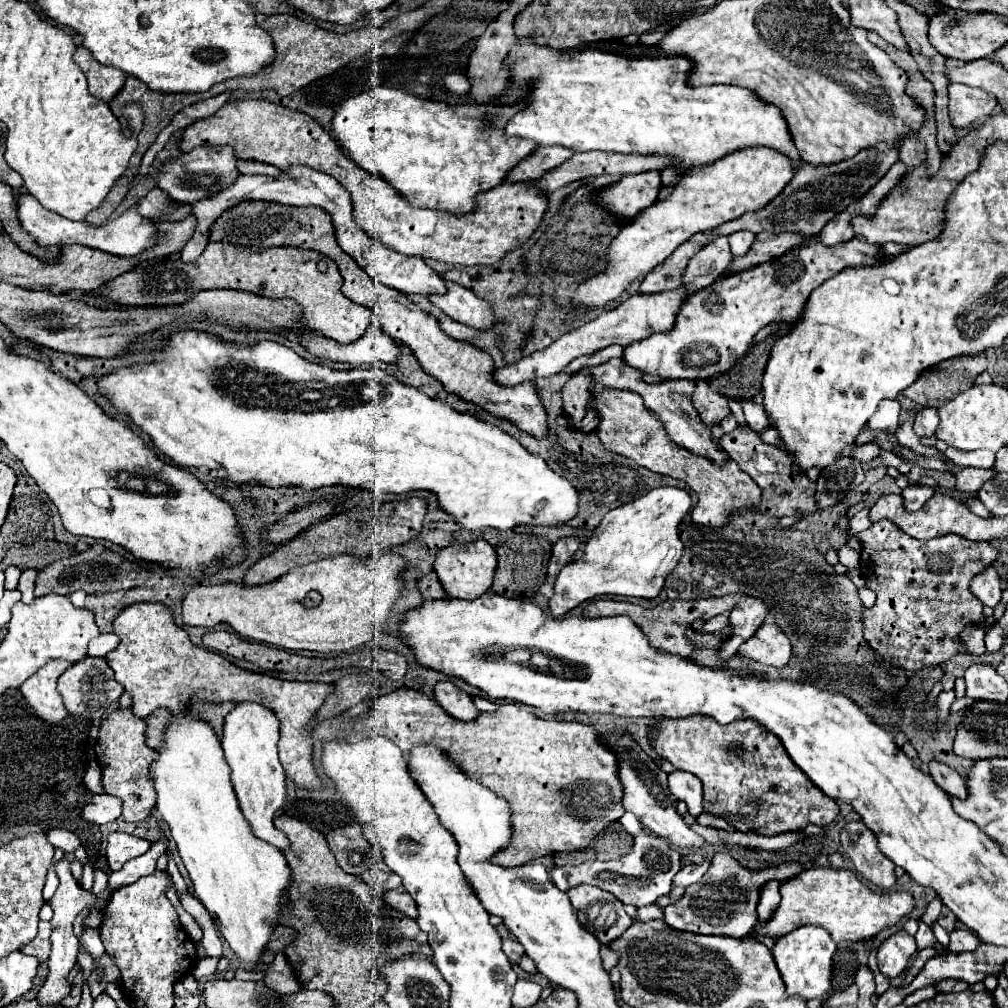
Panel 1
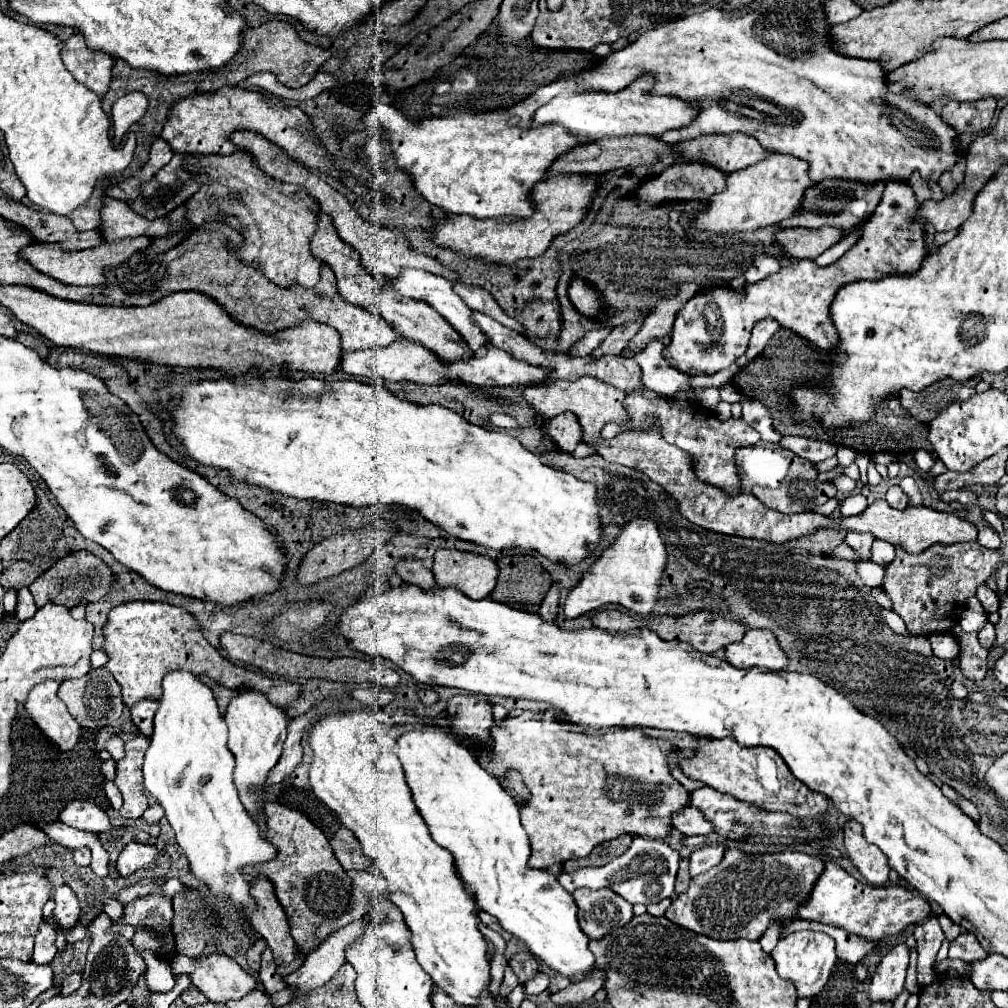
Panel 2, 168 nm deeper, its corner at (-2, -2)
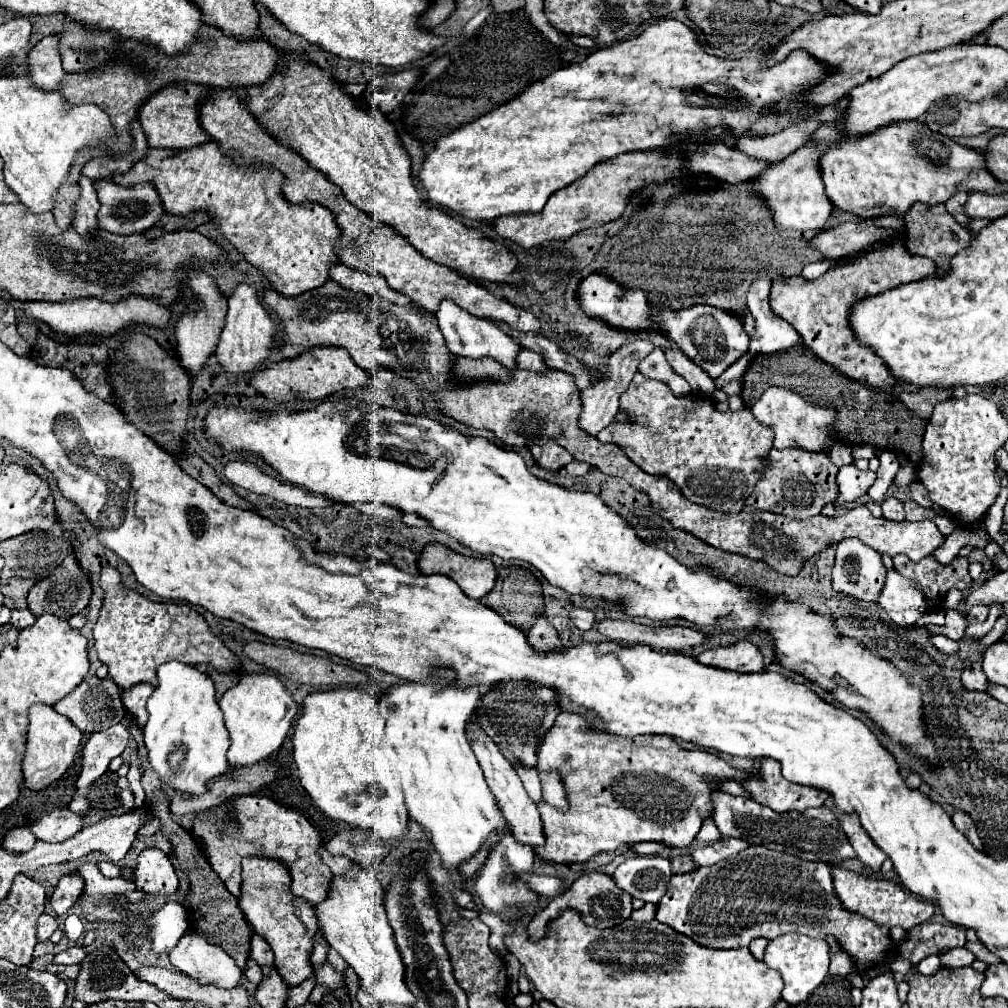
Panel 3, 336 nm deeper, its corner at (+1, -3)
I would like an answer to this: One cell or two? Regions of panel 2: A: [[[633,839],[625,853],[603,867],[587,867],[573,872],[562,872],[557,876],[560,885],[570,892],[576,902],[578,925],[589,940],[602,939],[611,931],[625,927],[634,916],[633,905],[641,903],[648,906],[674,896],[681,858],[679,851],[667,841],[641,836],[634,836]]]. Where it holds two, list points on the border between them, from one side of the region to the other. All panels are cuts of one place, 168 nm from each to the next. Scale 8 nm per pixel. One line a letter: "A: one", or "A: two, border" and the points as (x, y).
A: two, border (570, 893), (581, 887), (595, 889), (606, 886), (617, 892), (632, 905)

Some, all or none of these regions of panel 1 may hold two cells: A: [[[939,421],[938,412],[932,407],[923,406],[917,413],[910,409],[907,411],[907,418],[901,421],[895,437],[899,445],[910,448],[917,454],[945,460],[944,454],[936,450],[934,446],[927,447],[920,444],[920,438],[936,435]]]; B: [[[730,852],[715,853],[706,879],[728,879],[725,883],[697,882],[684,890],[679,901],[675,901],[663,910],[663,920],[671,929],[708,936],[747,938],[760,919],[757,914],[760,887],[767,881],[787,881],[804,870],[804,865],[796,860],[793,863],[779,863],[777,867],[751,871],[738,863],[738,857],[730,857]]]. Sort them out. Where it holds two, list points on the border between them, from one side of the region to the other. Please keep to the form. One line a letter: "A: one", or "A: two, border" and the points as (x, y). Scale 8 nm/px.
A: two, border (915, 412), (912, 429), (919, 438)
B: one

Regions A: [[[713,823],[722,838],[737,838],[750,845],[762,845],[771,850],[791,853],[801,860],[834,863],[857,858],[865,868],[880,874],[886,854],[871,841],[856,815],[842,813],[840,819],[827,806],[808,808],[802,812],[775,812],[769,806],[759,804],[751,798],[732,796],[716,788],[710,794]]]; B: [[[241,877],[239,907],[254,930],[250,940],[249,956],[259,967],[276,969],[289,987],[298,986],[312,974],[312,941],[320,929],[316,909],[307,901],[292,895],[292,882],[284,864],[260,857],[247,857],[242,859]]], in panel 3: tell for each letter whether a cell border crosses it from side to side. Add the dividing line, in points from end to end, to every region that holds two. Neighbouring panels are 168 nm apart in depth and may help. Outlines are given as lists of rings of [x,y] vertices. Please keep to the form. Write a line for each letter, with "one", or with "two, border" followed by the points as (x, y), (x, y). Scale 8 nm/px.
A: two, border (839, 819), (839, 825), (856, 857)
B: two, border (254, 933), (260, 935), (270, 947), (273, 954), (273, 967)

